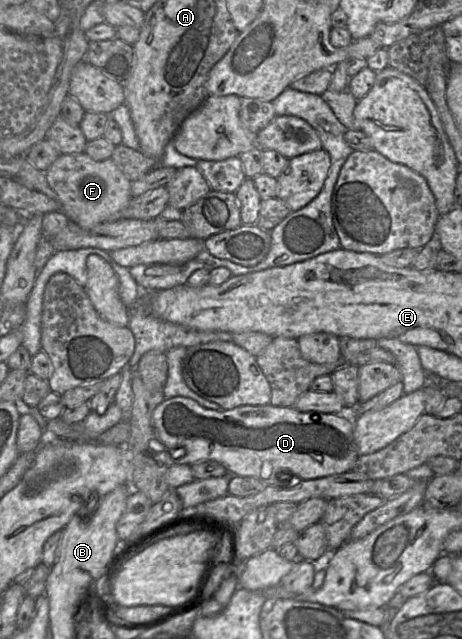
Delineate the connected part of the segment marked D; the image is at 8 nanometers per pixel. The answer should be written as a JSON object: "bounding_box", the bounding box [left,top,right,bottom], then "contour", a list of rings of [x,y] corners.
{"bounding_box":[152,396,360,487],"contour":[[[177,396],[165,399],[155,408],[152,422],[156,439],[164,444],[164,451],[153,454],[153,458],[159,464],[169,468],[177,464],[191,466],[213,460],[222,464],[230,475],[255,478],[265,487],[296,484],[302,480],[352,471],[360,457],[353,436],[354,423],[347,413],[301,412],[294,407],[277,407],[270,404],[245,405],[230,410],[214,411],[200,406],[190,398]]]}

